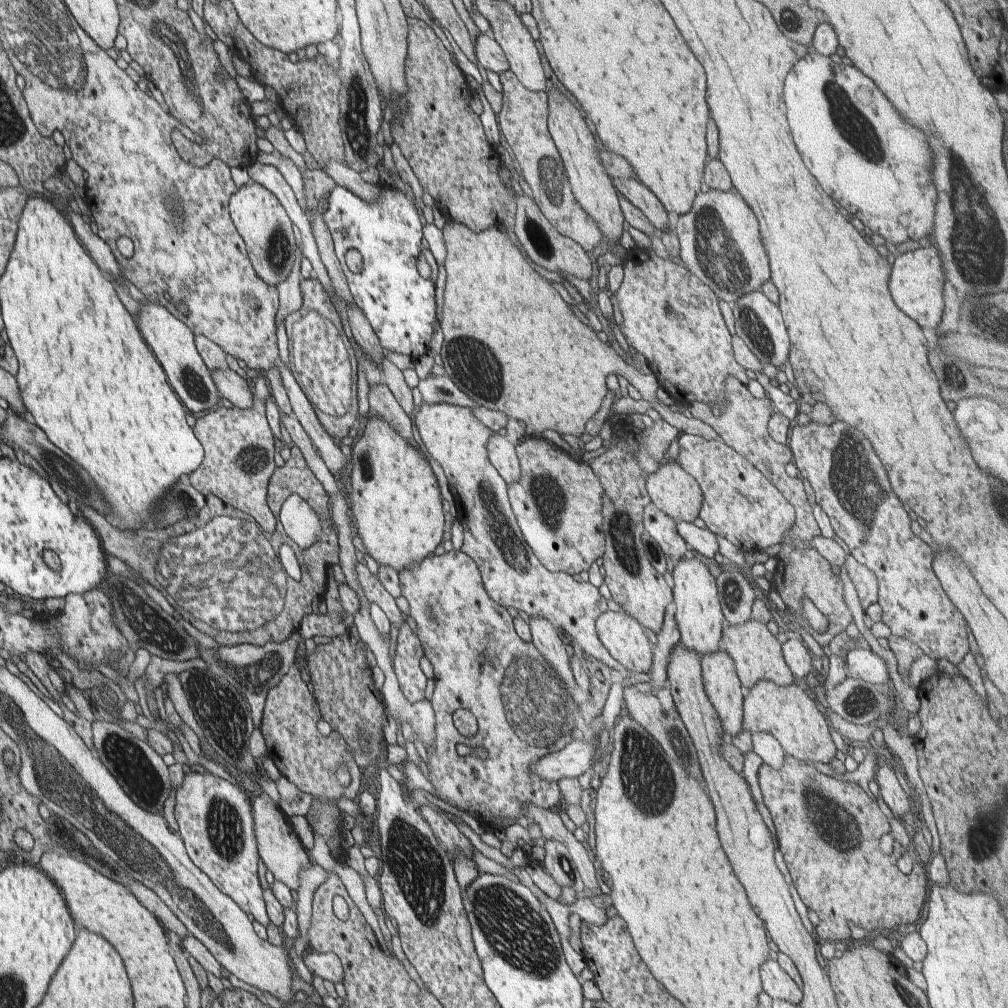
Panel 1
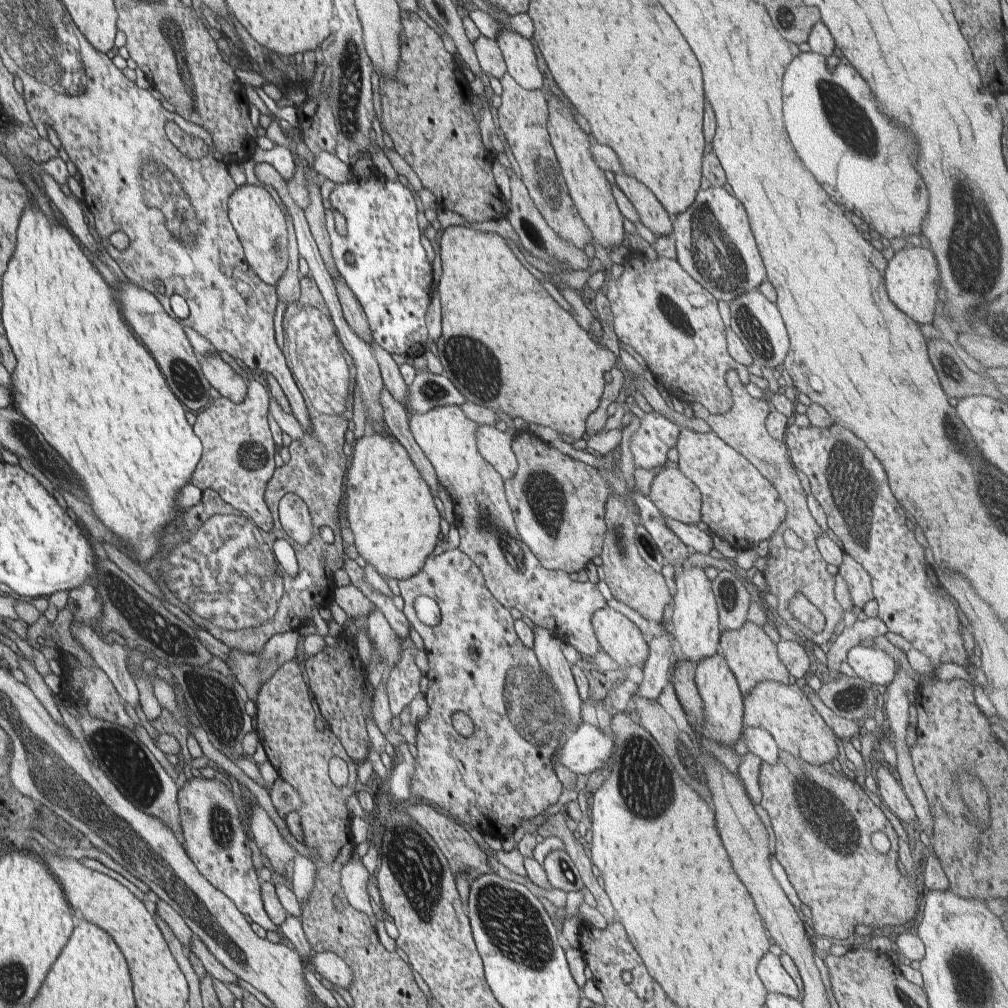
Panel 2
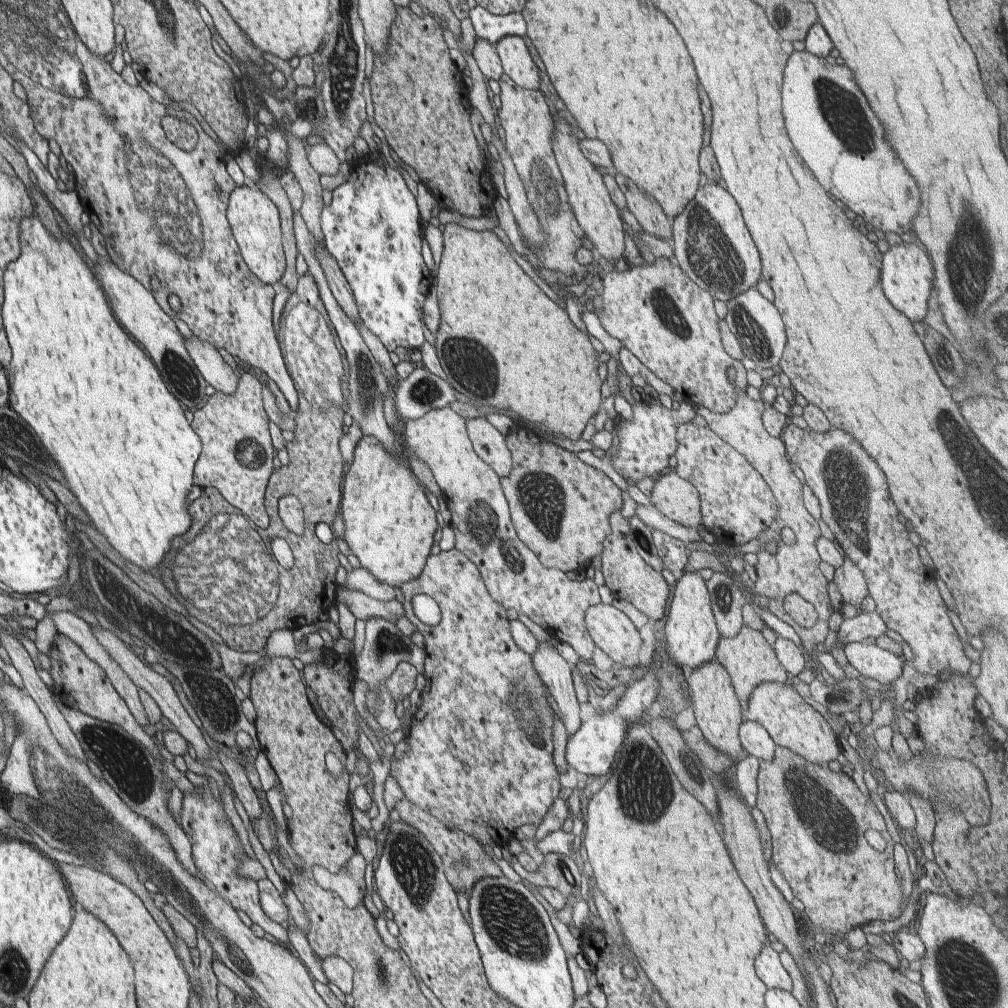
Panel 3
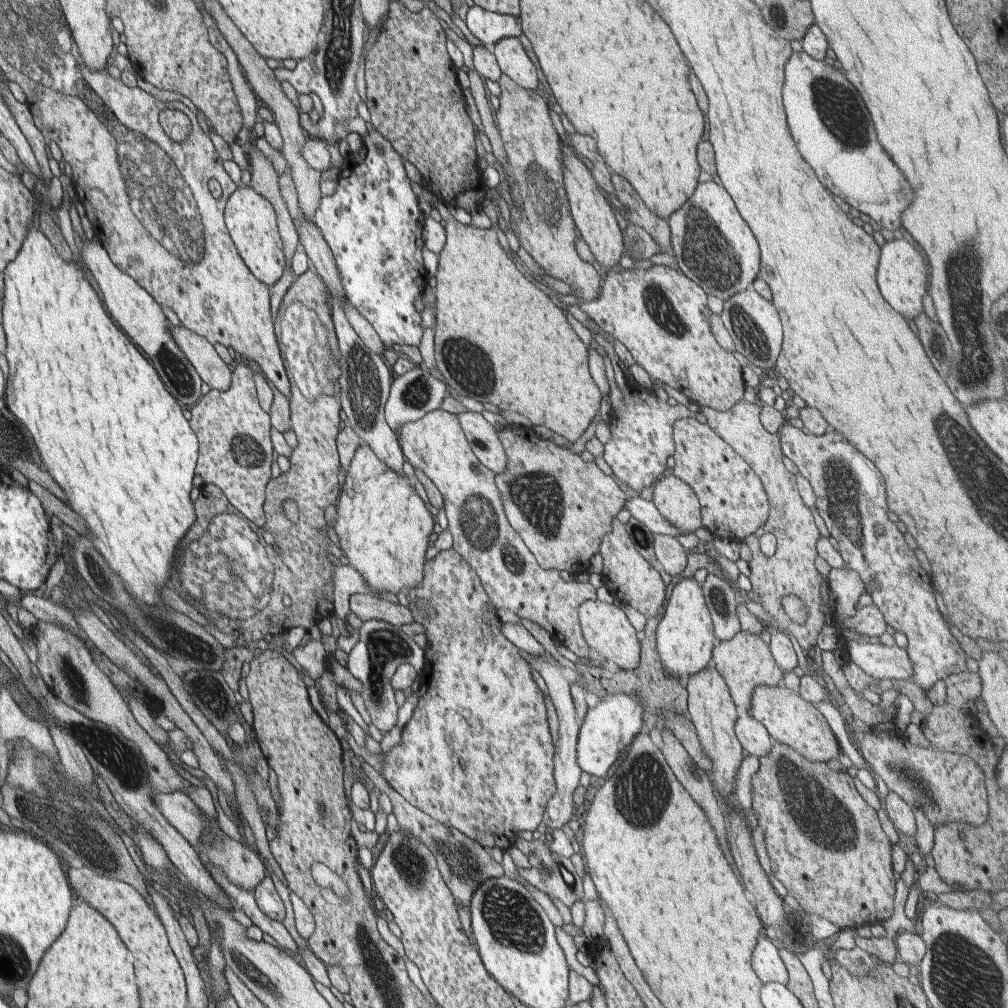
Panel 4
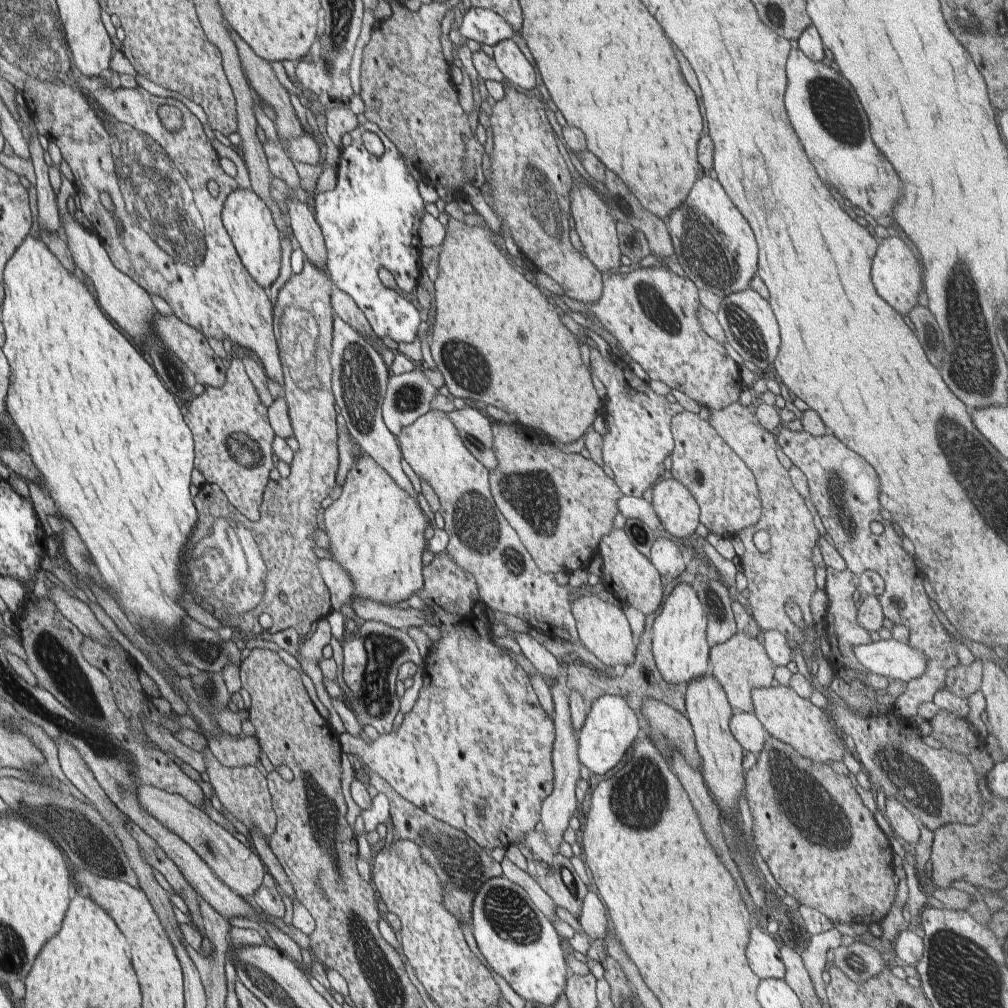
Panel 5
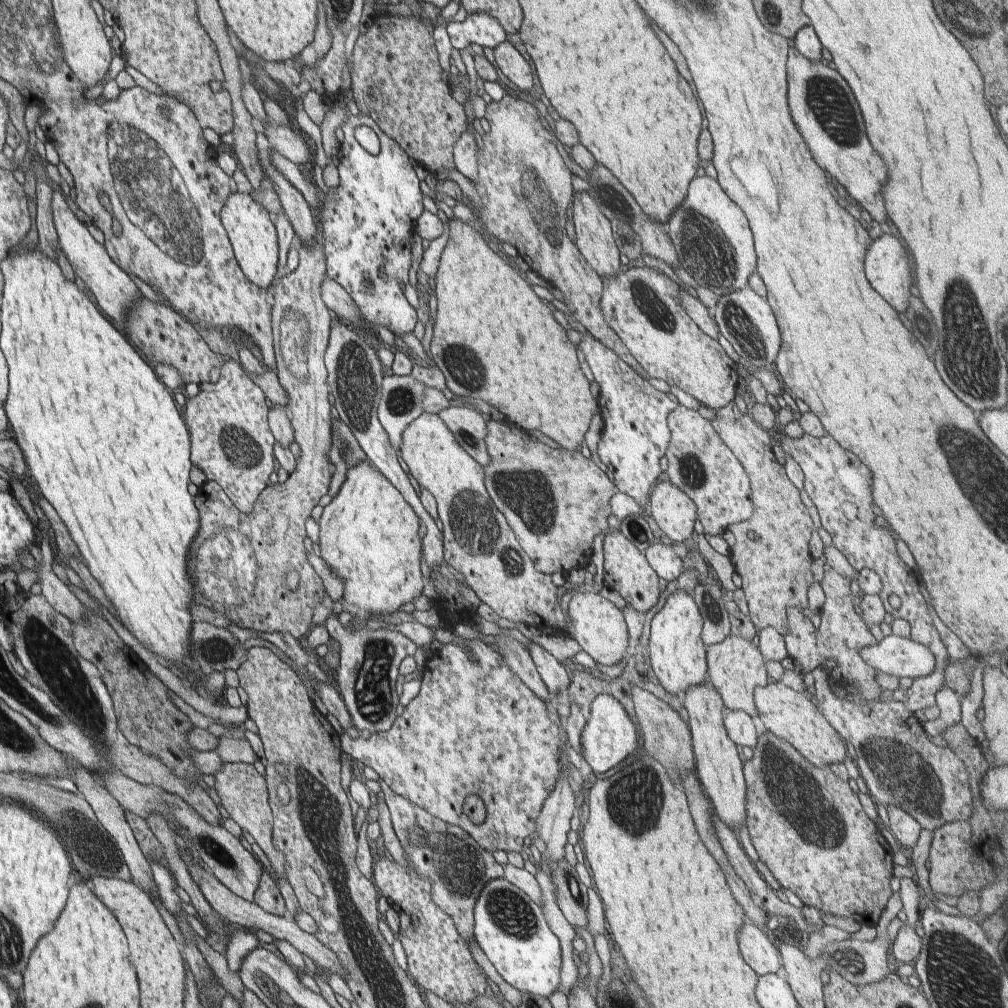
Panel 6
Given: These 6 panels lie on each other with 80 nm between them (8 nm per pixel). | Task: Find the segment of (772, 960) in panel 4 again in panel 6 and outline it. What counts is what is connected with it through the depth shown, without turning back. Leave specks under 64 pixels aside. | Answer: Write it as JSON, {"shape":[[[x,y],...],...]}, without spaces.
{"shape":[[[746,920],[738,935],[746,964],[758,975],[779,974],[783,966],[778,943],[768,931]]]}

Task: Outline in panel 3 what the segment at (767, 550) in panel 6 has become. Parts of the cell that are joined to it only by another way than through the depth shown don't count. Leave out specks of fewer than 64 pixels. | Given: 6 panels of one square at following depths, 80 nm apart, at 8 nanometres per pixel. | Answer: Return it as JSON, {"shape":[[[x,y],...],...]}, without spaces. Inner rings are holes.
{"shape":[[[740,391],[737,396],[735,407],[727,413],[718,414],[709,411],[706,407],[695,406],[698,415],[707,422],[710,427],[724,442],[727,442],[732,448],[735,448],[752,466],[764,477],[768,486],[772,489],[779,511],[776,514],[776,520],[767,531],[762,532],[757,537],[759,550],[756,552],[758,562],[755,570],[757,580],[754,582],[756,594],[770,596],[770,611],[776,612],[777,616],[784,616],[784,598],[788,594],[796,593],[806,602],[814,606],[818,614],[818,622],[812,628],[806,628],[800,632],[804,636],[803,646],[805,649],[813,651],[814,646],[822,643],[826,638],[829,626],[828,620],[832,616],[832,602],[828,595],[827,585],[829,582],[820,571],[820,556],[816,549],[816,542],[822,537],[820,526],[816,518],[808,512],[803,501],[803,484],[792,472],[790,460],[787,457],[785,442],[781,438],[770,437],[763,423],[763,412],[768,405],[760,400],[753,400],[748,397],[744,391]],[[782,530],[790,530],[796,538],[796,542],[784,542],[779,533]],[[776,541],[778,550],[770,555],[766,550],[766,543]]]}

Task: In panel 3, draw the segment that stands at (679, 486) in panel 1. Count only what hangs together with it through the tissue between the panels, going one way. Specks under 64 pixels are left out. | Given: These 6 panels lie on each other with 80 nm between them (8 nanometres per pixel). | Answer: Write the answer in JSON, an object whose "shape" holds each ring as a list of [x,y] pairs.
{"shape":[[[674,468],[662,472],[651,490],[651,505],[664,516],[686,528],[698,528],[702,523],[701,498],[698,489],[678,476]]]}

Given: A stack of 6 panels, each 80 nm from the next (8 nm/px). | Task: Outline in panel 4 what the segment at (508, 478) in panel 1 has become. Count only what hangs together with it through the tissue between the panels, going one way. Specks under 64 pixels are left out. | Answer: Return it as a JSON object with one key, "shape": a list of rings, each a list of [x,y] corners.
{"shape":[[[471,411],[460,412],[458,422],[477,460],[494,474],[504,472],[506,454],[494,426],[482,414]]]}

